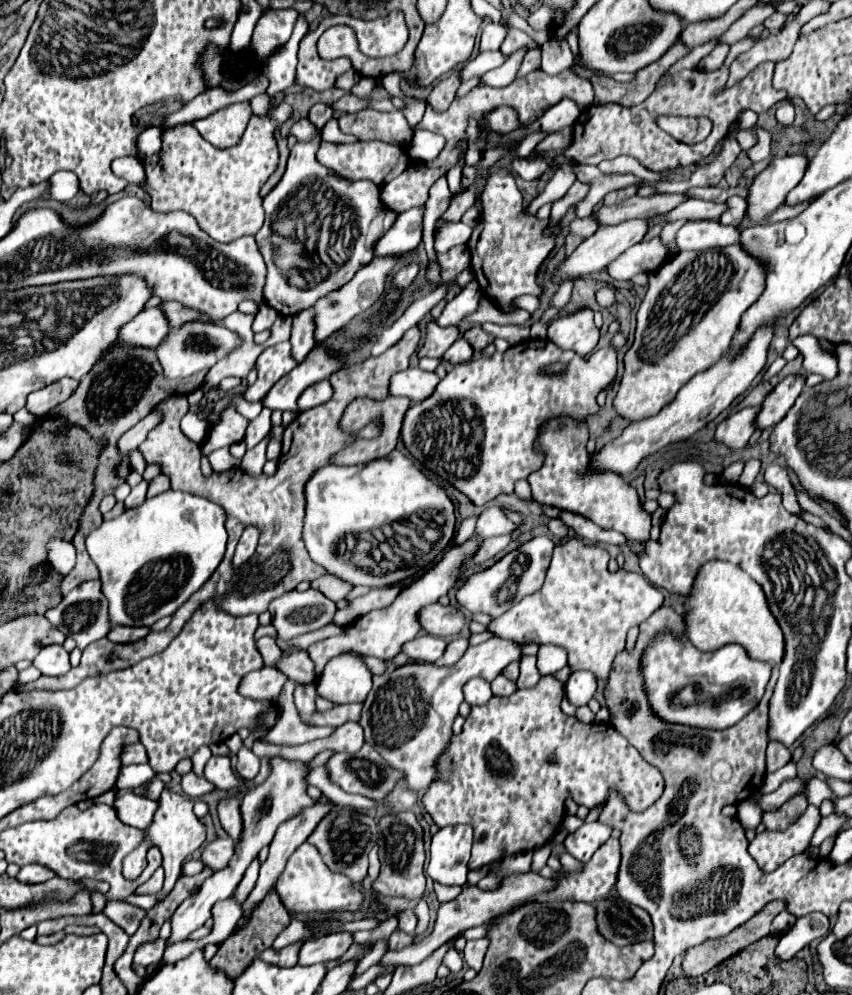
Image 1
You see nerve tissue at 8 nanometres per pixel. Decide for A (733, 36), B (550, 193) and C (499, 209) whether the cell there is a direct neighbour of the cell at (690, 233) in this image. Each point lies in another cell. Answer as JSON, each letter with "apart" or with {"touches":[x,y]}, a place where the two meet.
{"A":"apart","B":"apart","C":"apart"}

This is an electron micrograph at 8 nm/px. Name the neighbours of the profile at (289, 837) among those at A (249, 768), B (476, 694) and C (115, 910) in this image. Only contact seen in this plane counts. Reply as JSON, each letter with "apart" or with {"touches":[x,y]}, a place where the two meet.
{"A":"apart","B":"apart","C":"apart"}

